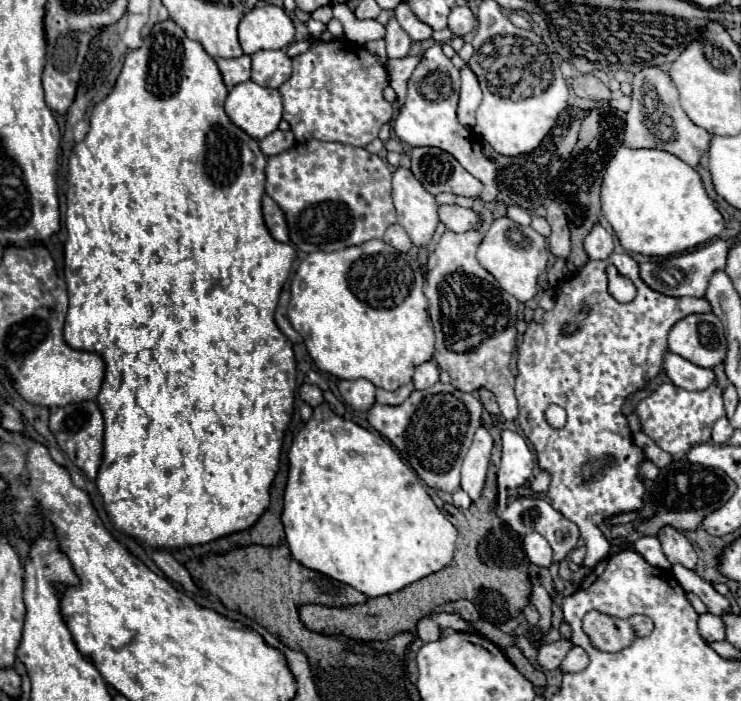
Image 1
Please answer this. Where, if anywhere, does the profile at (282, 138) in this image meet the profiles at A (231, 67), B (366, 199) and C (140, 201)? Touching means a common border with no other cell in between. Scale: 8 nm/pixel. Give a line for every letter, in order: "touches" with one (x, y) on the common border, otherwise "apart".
A: apart
B: touches (283, 151)
C: touches (261, 150)

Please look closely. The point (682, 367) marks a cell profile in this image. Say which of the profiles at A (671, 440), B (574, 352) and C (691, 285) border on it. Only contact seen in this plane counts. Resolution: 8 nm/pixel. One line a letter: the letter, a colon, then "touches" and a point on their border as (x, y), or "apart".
A: touches (693, 390)
B: touches (662, 359)
C: apart

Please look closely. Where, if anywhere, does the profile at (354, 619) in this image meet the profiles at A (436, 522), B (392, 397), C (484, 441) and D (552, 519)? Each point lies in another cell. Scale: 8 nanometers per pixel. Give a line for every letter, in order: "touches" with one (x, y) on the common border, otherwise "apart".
A: touches (432, 572)
B: apart
C: touches (486, 472)
D: touches (508, 525)

